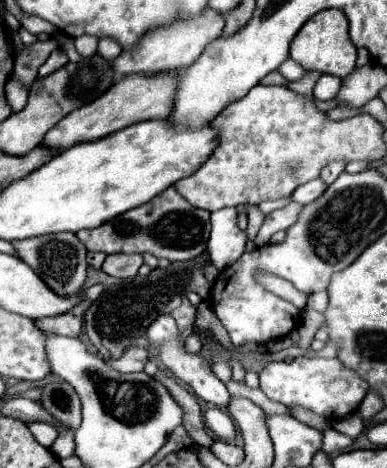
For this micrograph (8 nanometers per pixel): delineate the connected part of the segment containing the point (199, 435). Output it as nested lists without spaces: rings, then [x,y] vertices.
[[[157,372],[153,376],[155,380],[163,382],[165,388],[169,390],[169,394],[177,400],[177,404],[183,408],[183,426],[187,430],[187,434],[193,438],[193,442],[197,446],[203,446],[203,448],[209,448],[209,444],[213,444],[213,438],[207,434],[205,430],[205,424],[201,420],[201,410],[199,410],[199,404],[195,400],[193,394],[189,394],[185,388],[181,388],[173,378],[169,378],[167,374],[163,372]]]

